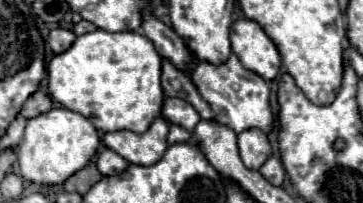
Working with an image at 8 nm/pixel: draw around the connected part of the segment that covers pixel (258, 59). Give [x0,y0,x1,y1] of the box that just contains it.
[230,19,280,81]

